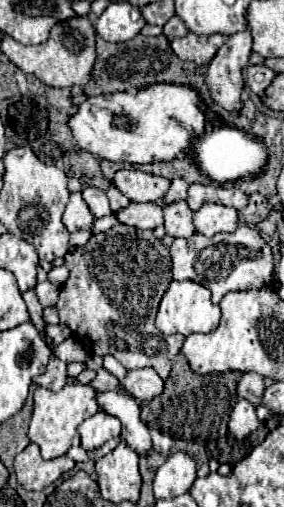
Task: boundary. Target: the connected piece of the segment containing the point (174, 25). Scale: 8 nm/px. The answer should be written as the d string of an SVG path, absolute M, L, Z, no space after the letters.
M172 16L172 18L164 24L164 36L166 36L168 40L174 40L174 38L186 36L186 34L188 34L188 30L186 30L184 22L182 22L178 16Z

